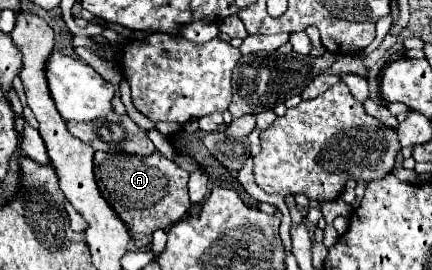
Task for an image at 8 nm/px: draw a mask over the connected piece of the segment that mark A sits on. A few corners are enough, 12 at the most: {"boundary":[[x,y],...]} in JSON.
{"boundary":[[97,151],[95,179],[139,249],[191,207],[187,171]]}

